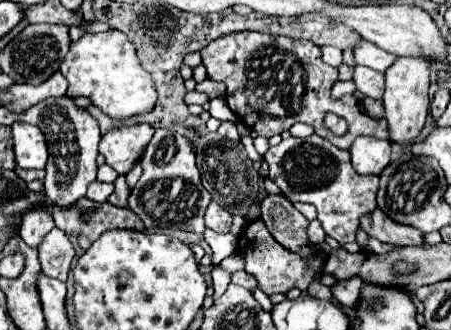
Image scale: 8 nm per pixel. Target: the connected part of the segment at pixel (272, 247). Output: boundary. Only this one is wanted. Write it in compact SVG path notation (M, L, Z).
M254 220L246 226L244 234L240 236L240 252L246 256L246 272L252 274L258 282L258 288L264 292L264 294L286 294L290 292L292 288L298 288L302 292L306 292L308 284L314 280L314 278L320 278L316 276L316 270L322 266L320 258L314 256L310 262L302 260L298 254L286 250L284 246L280 246L272 236L270 232L266 230L264 222L262 220Z

